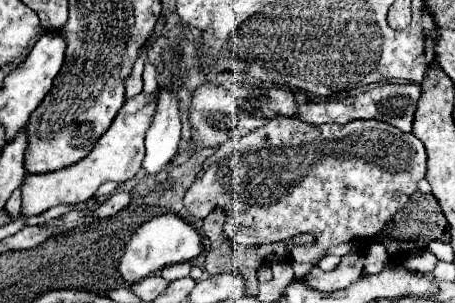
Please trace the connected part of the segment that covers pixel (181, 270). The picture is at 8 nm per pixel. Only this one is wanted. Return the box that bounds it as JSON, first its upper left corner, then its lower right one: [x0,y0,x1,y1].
[161,263,191,279]

